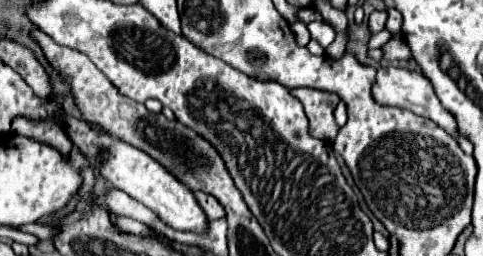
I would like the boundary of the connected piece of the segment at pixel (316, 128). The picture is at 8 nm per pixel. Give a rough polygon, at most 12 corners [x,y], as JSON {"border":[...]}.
{"border":[[294,89],[302,101],[310,133],[334,141],[336,93]]}

